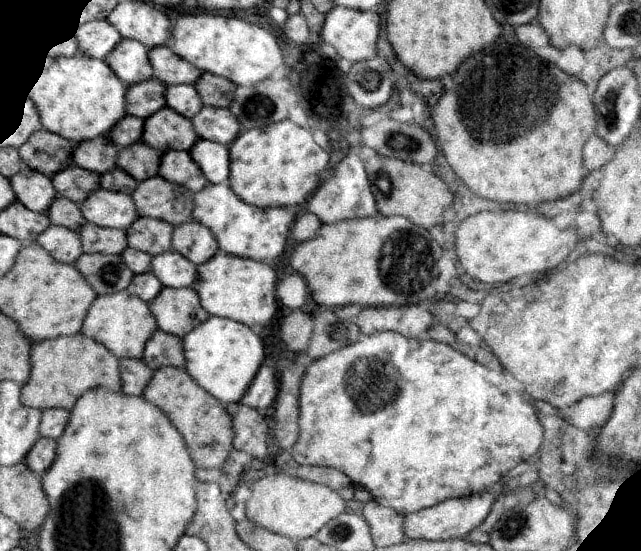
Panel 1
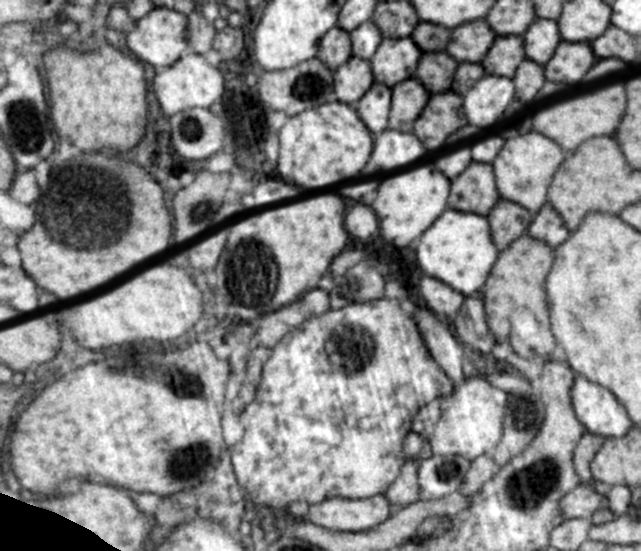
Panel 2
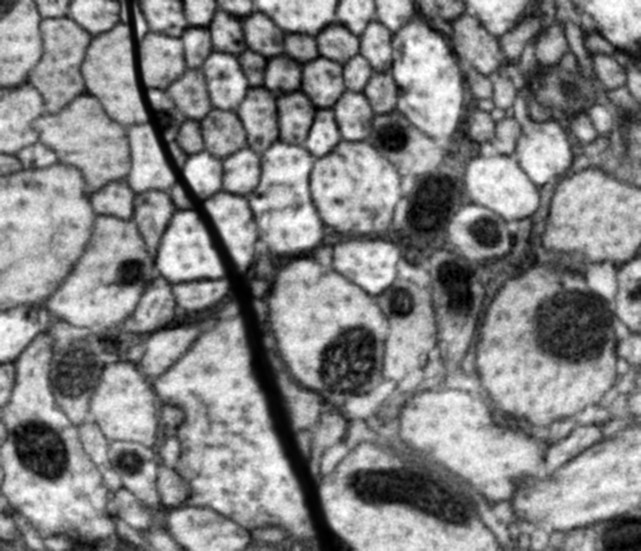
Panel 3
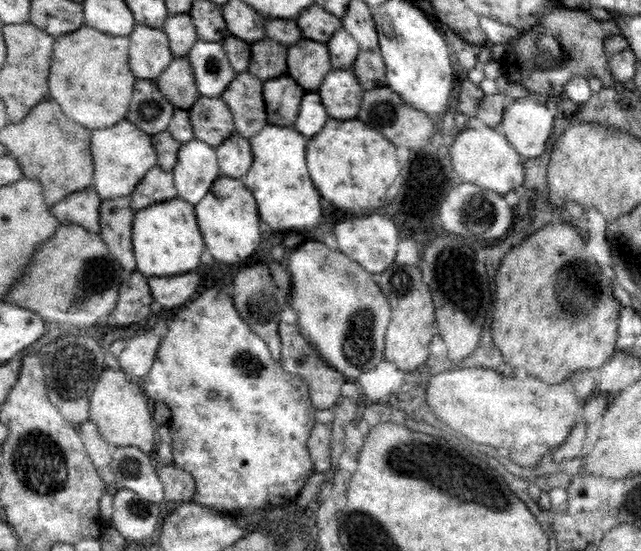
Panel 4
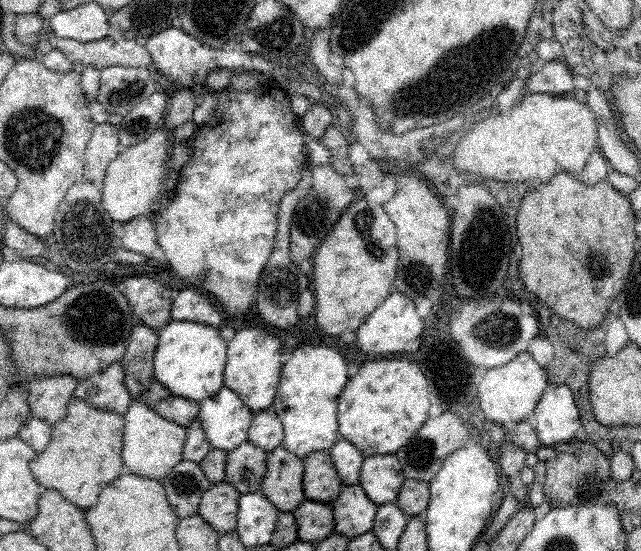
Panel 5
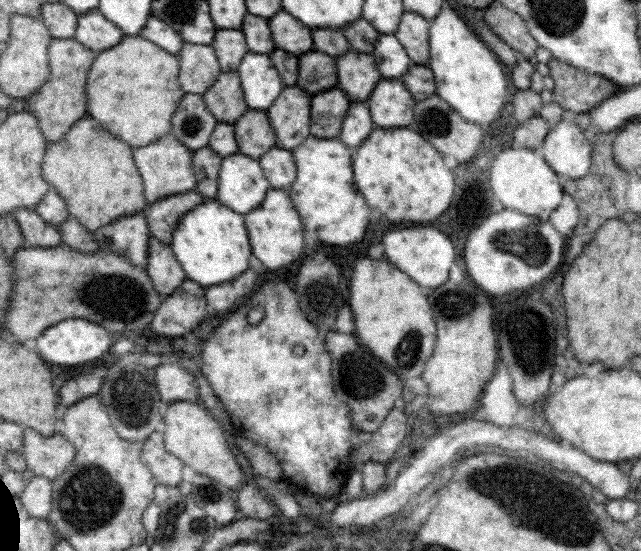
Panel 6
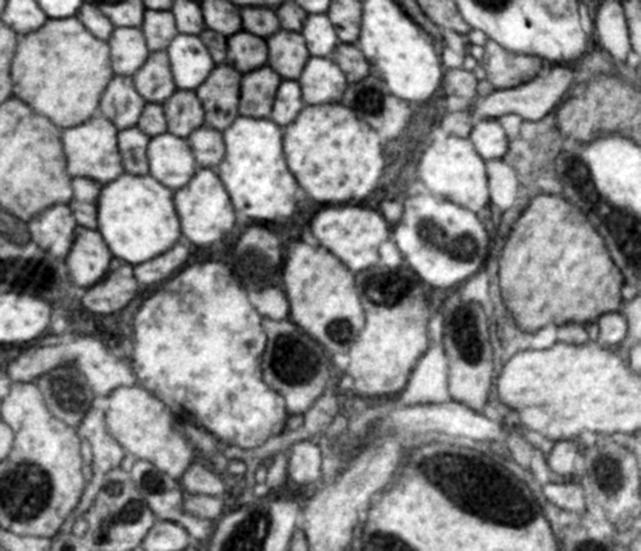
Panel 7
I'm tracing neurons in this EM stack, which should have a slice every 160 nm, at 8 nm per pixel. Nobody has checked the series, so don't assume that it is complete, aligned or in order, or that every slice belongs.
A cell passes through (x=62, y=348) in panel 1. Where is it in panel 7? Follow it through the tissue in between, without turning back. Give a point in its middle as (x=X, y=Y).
(x=20, y=155)

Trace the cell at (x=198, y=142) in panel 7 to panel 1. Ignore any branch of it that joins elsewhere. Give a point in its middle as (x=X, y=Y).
(x=197, y=244)

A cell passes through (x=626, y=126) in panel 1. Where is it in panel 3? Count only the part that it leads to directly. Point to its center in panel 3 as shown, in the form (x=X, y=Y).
(x=557, y=455)

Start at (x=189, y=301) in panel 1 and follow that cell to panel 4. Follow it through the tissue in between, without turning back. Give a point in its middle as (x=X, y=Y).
(x=158, y=186)

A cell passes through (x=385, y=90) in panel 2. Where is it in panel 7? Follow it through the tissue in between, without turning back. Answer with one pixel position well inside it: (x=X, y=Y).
(x=287, y=105)

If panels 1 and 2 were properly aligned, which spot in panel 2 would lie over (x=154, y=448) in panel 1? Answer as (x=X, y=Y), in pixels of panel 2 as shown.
(x=566, y=293)

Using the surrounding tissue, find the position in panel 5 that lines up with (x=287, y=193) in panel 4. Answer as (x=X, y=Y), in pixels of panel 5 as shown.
(x=319, y=383)

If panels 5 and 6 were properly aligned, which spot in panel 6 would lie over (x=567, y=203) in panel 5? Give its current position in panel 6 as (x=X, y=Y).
(x=614, y=355)

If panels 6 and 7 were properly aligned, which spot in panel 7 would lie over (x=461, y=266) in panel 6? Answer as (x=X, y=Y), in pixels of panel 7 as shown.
(x=396, y=247)

